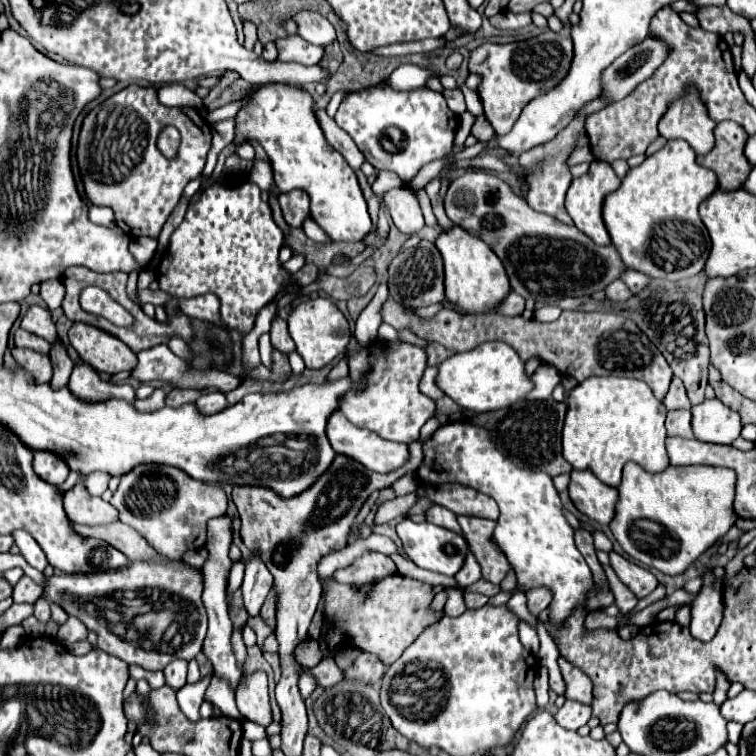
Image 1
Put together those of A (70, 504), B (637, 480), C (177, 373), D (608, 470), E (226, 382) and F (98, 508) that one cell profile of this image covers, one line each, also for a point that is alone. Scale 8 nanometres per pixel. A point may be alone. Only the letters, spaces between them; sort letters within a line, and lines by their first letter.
A F
B
C E
D

